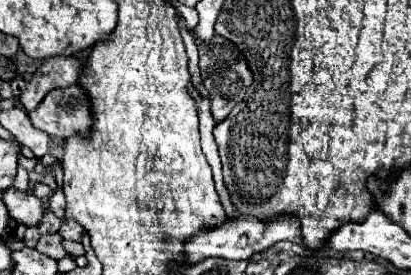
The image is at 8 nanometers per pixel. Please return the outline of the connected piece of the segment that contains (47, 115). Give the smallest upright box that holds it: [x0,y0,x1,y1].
[28,85,90,139]

